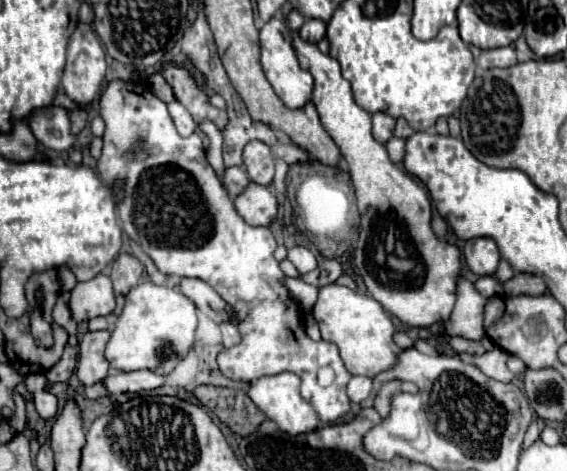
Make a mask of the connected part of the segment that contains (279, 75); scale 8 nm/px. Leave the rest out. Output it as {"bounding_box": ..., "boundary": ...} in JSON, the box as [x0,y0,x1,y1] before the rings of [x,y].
{"bounding_box":[261,17,313,109],"boundary":[[[273,17],[269,23],[261,29],[261,65],[265,71],[265,77],[269,79],[275,93],[283,99],[283,103],[289,109],[301,109],[311,101],[313,93],[313,75],[309,71],[303,71],[297,63],[297,55],[291,47],[291,31],[285,25],[283,17]]]}

